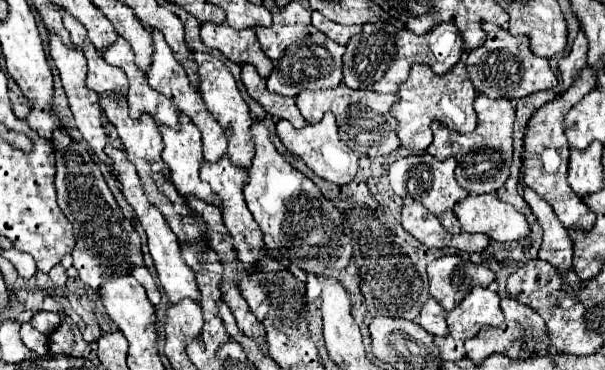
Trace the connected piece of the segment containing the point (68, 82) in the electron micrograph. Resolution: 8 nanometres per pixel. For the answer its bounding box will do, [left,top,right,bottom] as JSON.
[49,31,123,165]

